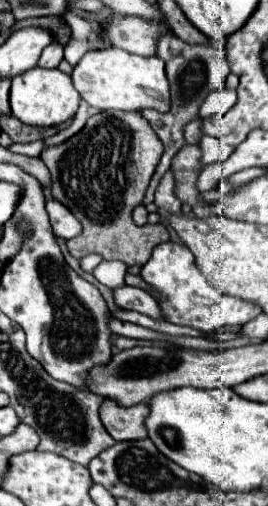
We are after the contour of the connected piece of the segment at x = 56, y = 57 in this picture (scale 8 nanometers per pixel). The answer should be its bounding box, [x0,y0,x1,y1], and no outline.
[37,42,63,68]

